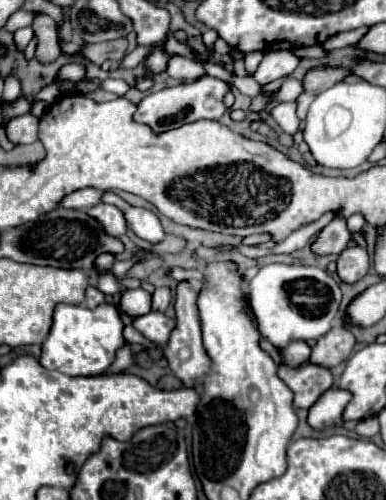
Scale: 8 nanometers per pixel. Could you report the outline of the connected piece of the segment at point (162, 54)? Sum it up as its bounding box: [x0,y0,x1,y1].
[147,46,169,72]

